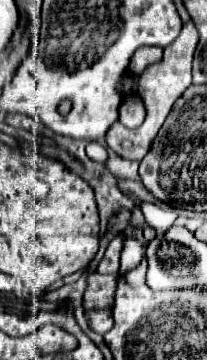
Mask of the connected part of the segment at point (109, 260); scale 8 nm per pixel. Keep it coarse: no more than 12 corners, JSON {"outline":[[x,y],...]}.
{"outline":[[123,233],[109,242],[99,274],[119,272]]}

